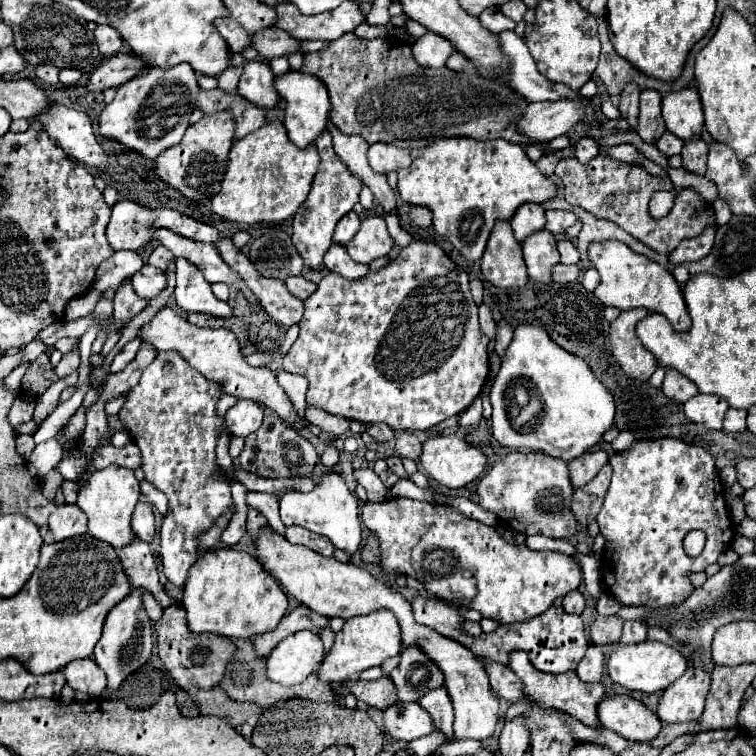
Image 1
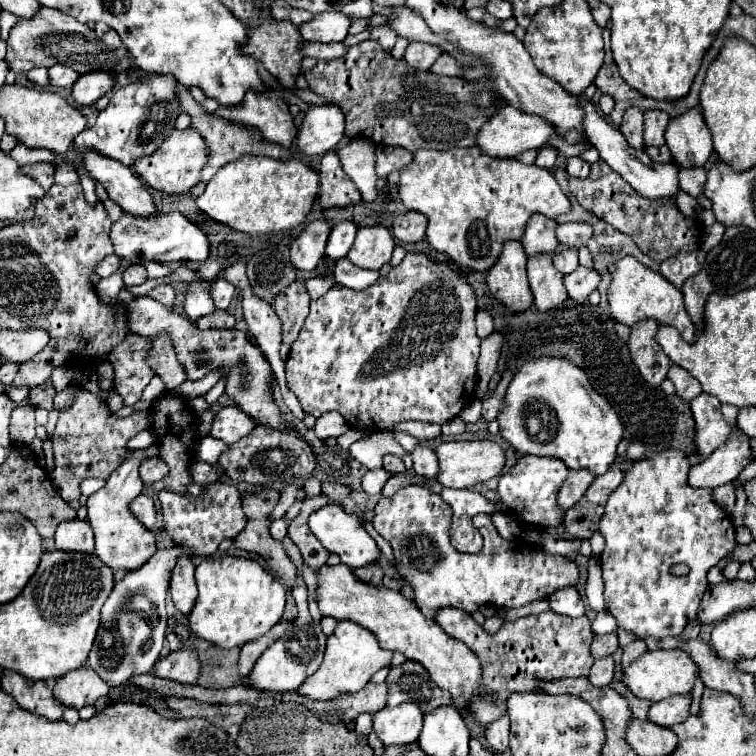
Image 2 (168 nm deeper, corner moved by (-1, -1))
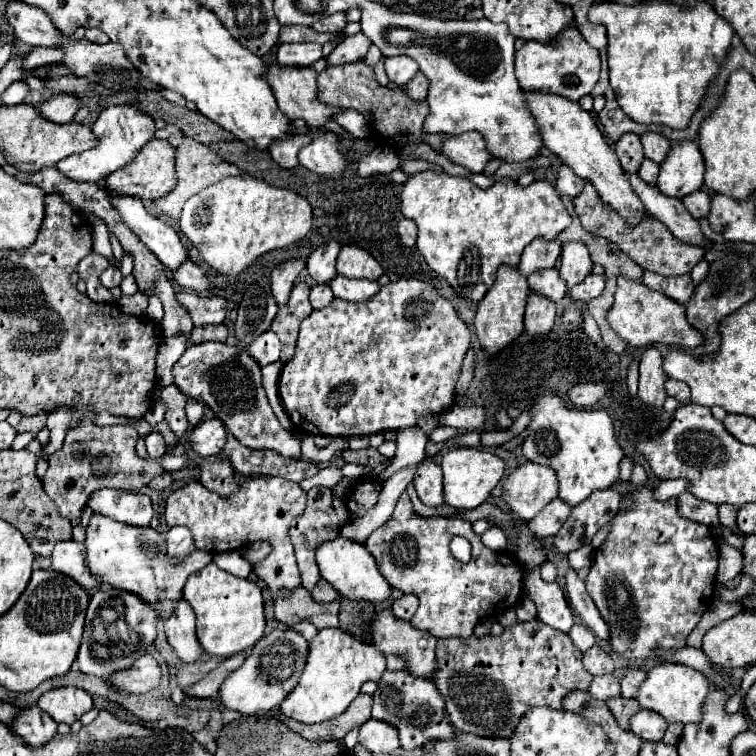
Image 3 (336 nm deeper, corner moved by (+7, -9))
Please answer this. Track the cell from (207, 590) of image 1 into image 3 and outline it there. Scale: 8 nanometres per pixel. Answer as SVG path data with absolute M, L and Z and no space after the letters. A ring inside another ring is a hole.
M214 563L188 577L182 589L182 597L192 605L196 613L196 637L202 649L210 655L230 657L244 653L264 635L266 617L262 587L248 579L230 575Z

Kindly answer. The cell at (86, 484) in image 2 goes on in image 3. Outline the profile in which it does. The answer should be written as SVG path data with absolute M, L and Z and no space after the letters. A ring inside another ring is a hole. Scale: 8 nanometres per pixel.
M98 489L90 495L88 507L92 511L104 513L114 521L136 527L148 527L154 515L148 495L118 489Z

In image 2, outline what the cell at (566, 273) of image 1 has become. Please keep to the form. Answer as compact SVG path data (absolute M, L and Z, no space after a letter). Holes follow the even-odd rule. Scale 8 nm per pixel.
M578 267L574 273L564 277L564 285L568 289L568 295L578 301L584 303L588 299L588 295L598 287L600 283L600 275L594 269L586 269L586 267Z

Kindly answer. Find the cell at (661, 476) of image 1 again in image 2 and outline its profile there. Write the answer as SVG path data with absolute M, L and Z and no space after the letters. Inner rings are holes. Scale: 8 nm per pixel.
M674 449L632 463L622 485L608 497L606 511L600 521L600 533L606 539L606 547L600 555L606 609L636 637L680 635L698 615L702 595L708 591L708 569L736 547L732 519L712 501L712 489L692 489L688 485L688 469L690 465L684 453ZM674 563L686 563L692 579L670 575L670 567Z

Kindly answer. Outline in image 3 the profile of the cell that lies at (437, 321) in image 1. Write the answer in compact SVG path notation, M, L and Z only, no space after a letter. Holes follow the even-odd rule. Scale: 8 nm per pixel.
M402 277L398 281L390 281L390 283L382 285L380 291L376 293L376 297L370 297L368 301L352 303L352 301L344 301L344 299L334 299L324 309L314 309L302 321L300 331L298 331L298 341L296 341L296 353L282 369L280 383L278 383L280 399L284 403L284 409L288 411L290 419L294 421L294 425L304 429L310 435L330 435L330 437L346 437L348 439L354 435L372 435L372 433L382 433L382 431L390 431L390 429L414 427L414 425L418 425L418 419L422 415L442 415L444 411L448 411L452 407L452 403L456 399L456 381L460 377L462 359L464 359L468 347L470 347L470 329L460 319L454 305L446 297L442 297L432 283Z

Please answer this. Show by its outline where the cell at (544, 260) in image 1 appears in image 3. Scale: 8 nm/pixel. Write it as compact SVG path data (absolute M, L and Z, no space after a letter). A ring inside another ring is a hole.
M532 291L528 295L528 305L526 305L526 315L524 315L526 331L532 337L546 335L554 327L554 319L556 319L556 303Z

